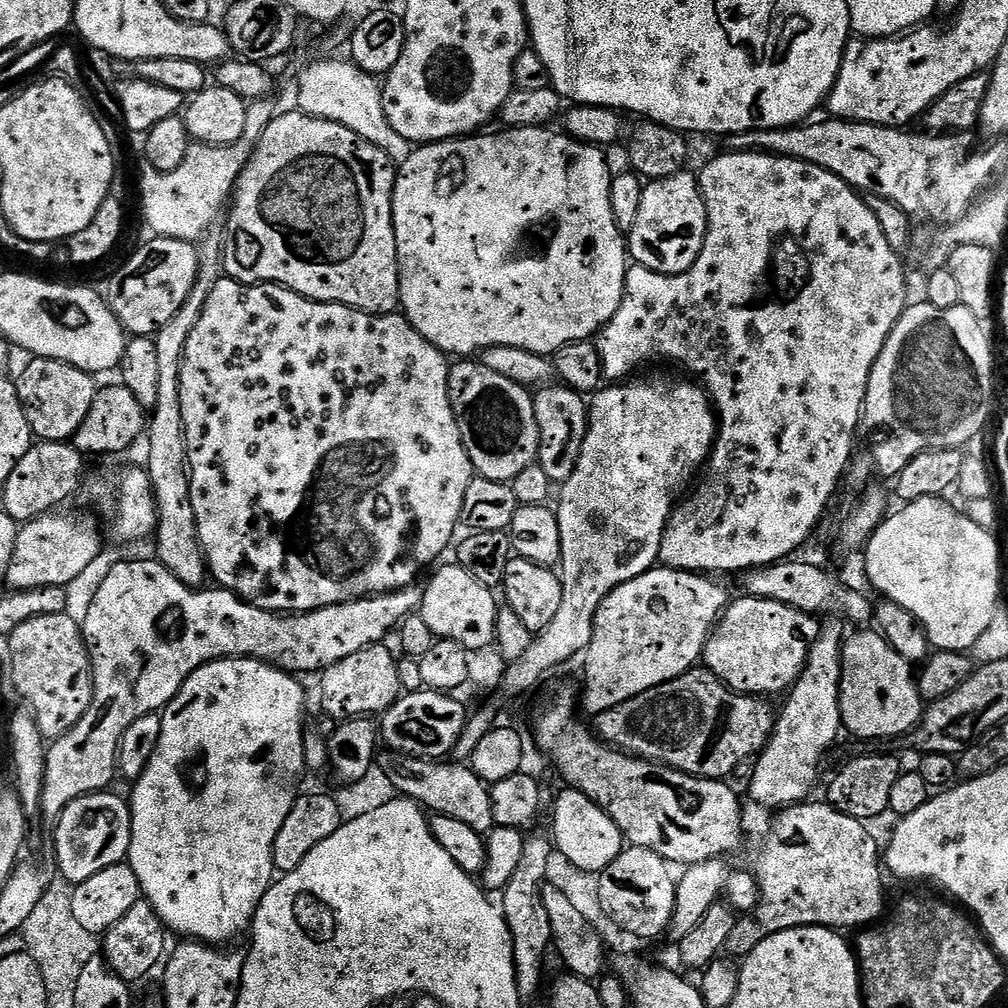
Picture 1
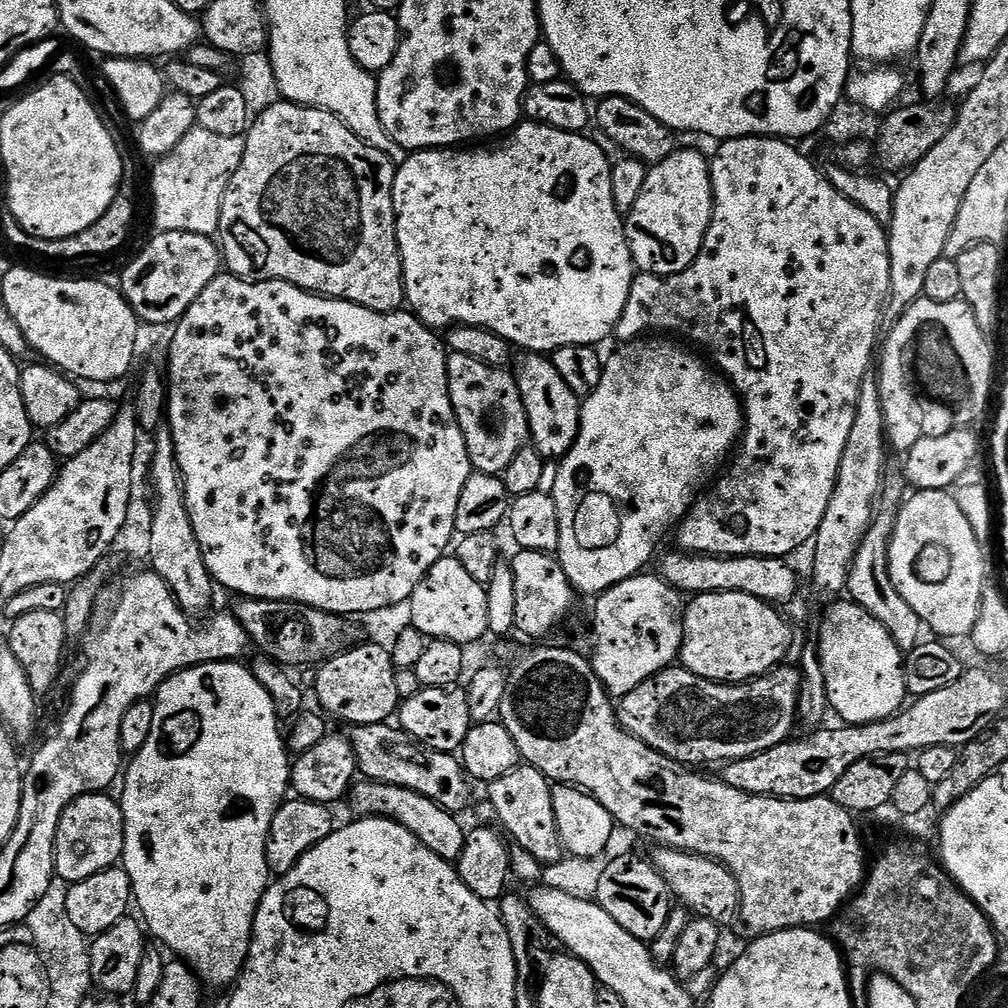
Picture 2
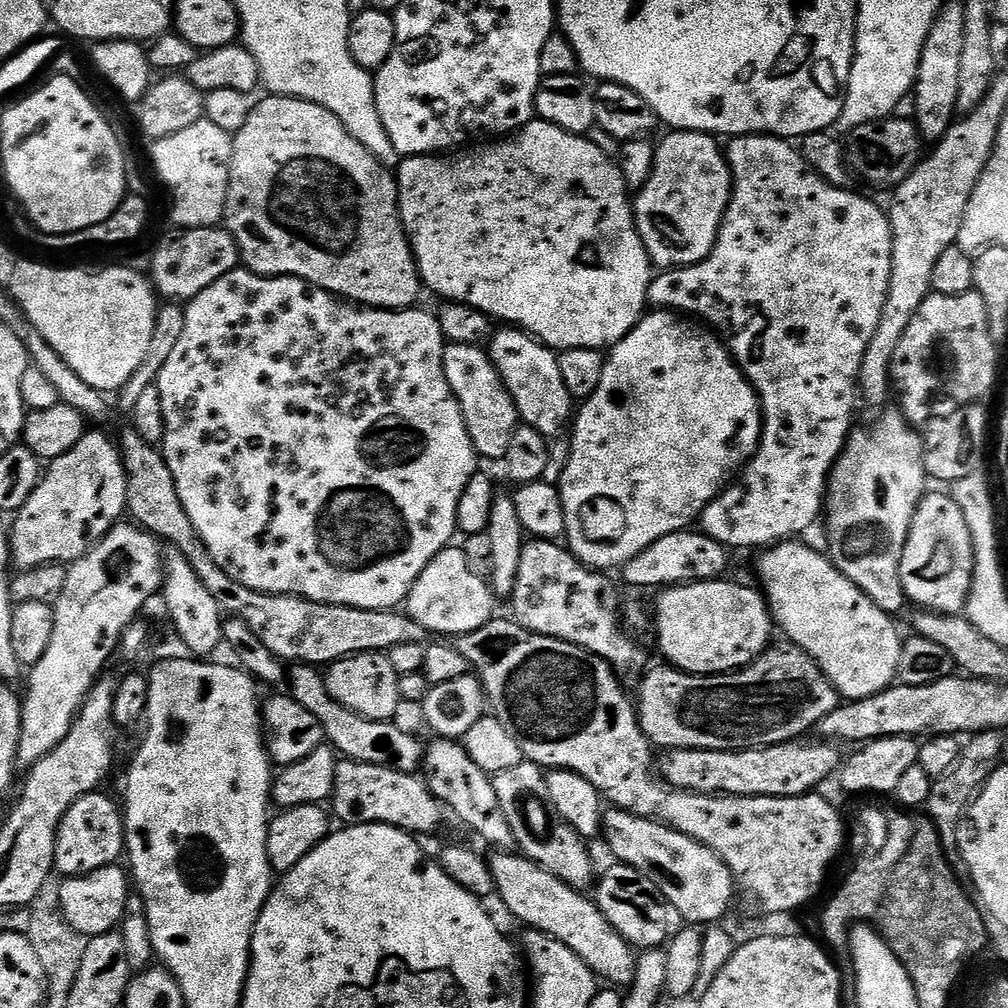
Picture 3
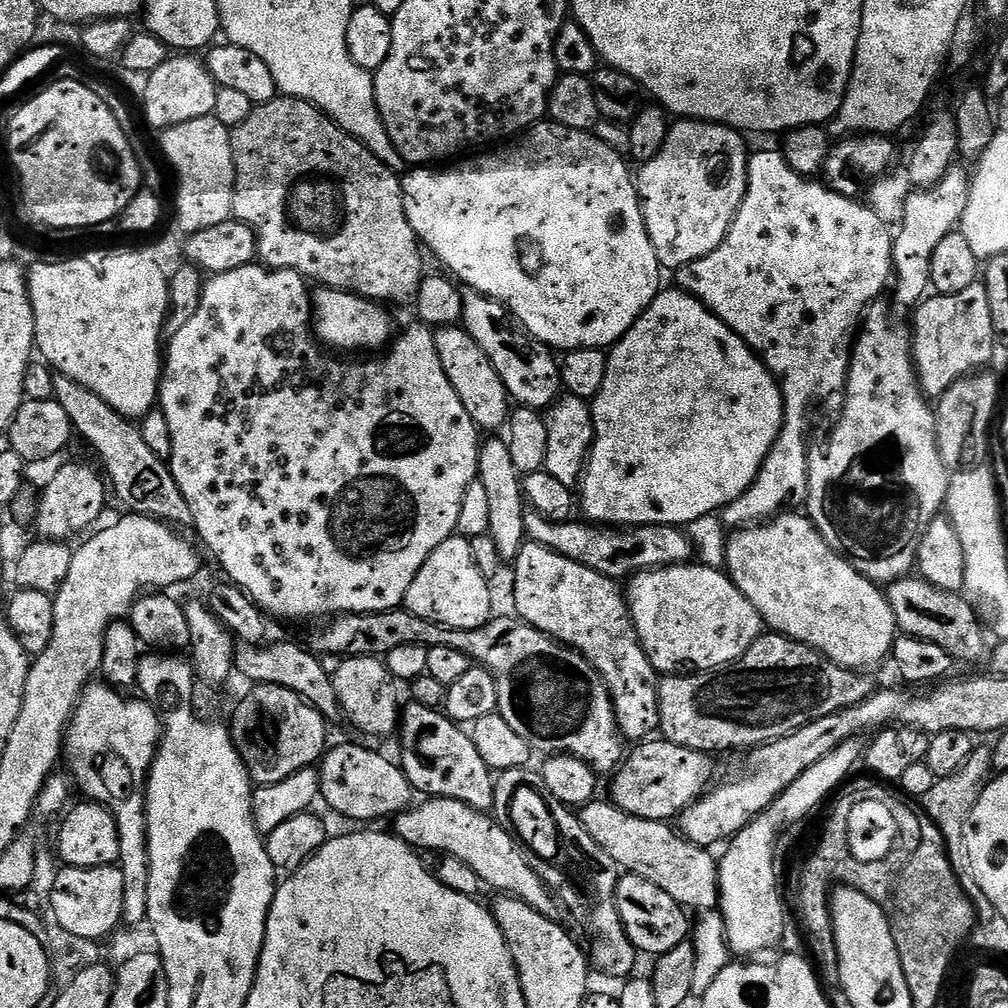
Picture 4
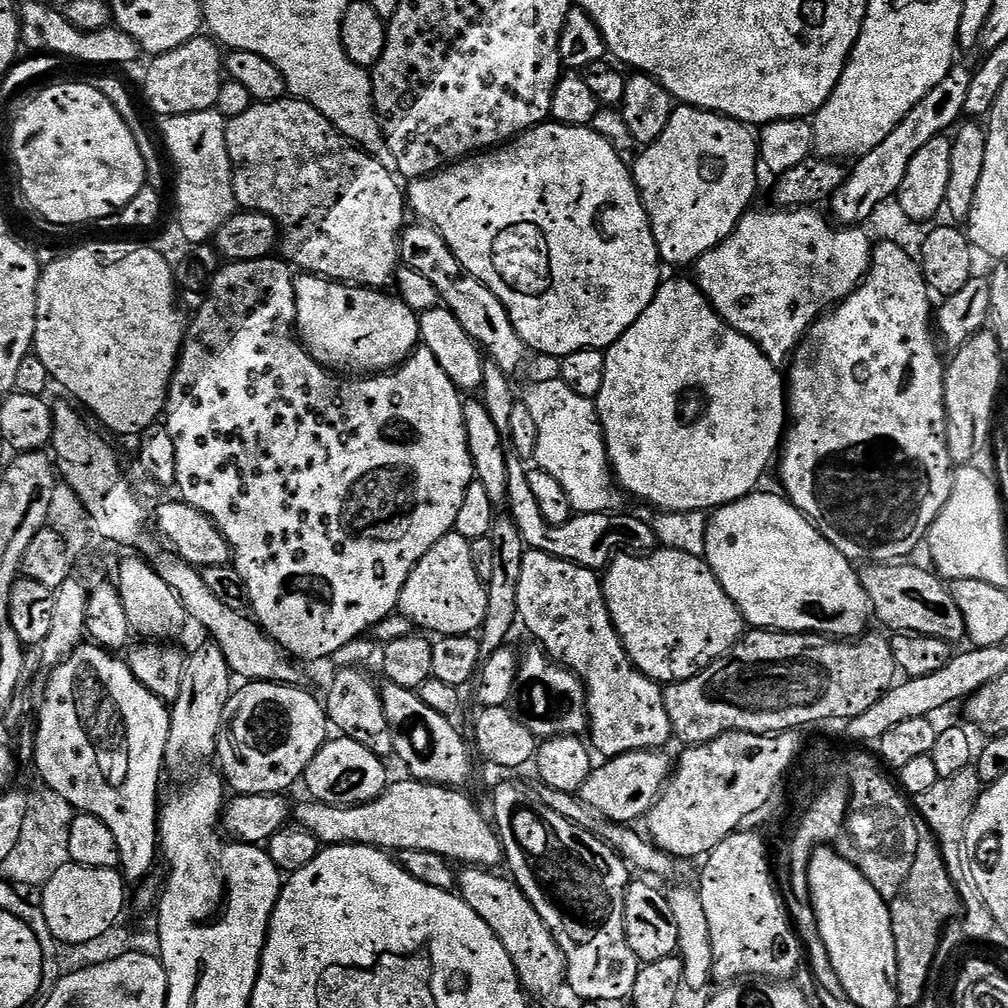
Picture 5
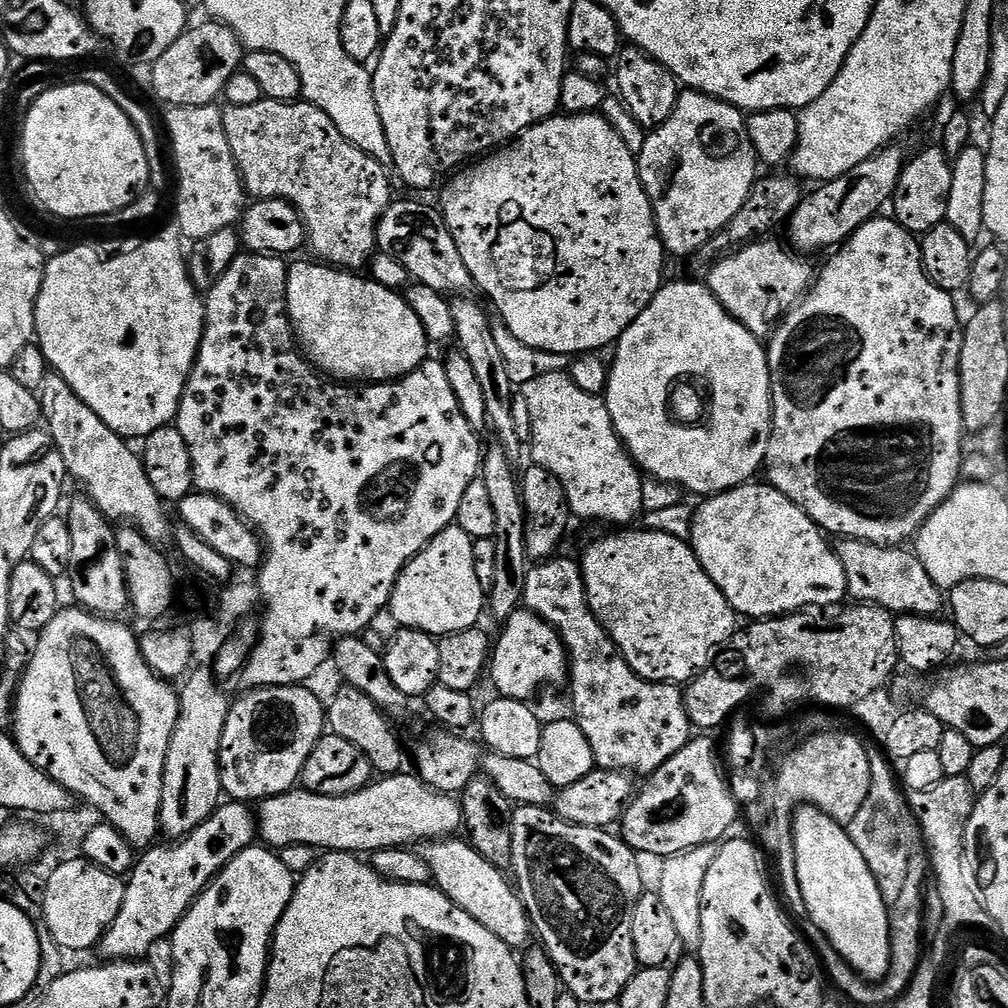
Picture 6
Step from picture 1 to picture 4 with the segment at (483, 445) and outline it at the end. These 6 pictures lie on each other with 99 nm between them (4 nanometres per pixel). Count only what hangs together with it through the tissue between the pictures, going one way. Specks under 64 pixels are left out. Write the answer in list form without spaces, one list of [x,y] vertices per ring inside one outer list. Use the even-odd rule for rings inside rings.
[[[462,326],[437,328],[435,334],[442,370],[446,370],[450,386],[454,386],[458,398],[462,398],[466,414],[470,414],[477,429],[485,433],[495,433],[492,432],[495,428],[503,429],[508,423],[510,397],[506,386],[502,386],[502,378],[498,378],[498,370],[494,370],[494,366],[490,366],[490,358],[482,354],[482,346],[478,346],[478,342],[474,342],[474,338],[470,338],[470,334]]]

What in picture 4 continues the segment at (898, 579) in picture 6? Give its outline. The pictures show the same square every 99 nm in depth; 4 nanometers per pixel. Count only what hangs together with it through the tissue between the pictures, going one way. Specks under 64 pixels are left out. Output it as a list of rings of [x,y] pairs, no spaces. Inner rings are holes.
[[[909,574],[903,580],[887,585],[886,595],[890,610],[894,610],[896,627],[903,635],[942,646],[942,650],[946,650],[946,654],[950,654],[956,662],[976,660],[983,654],[984,628],[963,595],[936,588],[916,574]]]

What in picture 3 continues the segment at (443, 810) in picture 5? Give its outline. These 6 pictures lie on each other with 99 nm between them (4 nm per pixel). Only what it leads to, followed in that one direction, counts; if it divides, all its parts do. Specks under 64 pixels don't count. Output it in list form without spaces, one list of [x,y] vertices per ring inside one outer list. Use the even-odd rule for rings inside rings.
[[[500,850],[495,855],[490,860],[496,883],[495,895],[500,896],[505,910],[514,919],[528,924],[524,926],[531,931],[545,932],[550,934],[550,938],[558,938],[558,942],[570,946],[570,950],[574,950],[574,954],[578,954],[578,958],[582,958],[582,962],[586,962],[586,966],[601,981],[609,980],[607,983],[612,986],[632,983],[636,973],[637,953],[622,938],[622,934],[610,926],[595,899],[588,897],[587,900],[583,891],[570,887],[550,874],[550,870],[538,866],[523,854]]]

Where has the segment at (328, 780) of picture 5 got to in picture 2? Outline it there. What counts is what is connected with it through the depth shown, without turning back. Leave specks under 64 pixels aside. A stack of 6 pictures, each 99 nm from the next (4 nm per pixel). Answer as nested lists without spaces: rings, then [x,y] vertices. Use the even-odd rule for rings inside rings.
[[[365,779],[353,783],[350,789],[351,800],[352,808],[356,811],[357,817],[384,816],[388,820],[406,826],[406,830],[410,830],[414,834],[414,838],[421,840],[431,852],[438,854],[438,858],[449,862],[460,859],[466,828],[463,828],[456,821],[459,819],[453,813],[448,812],[442,806],[438,806],[438,802],[430,802],[430,798],[426,798],[414,790],[406,790],[402,786],[392,786],[377,780]]]

